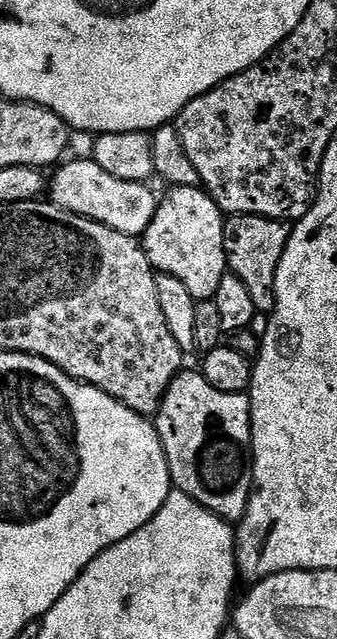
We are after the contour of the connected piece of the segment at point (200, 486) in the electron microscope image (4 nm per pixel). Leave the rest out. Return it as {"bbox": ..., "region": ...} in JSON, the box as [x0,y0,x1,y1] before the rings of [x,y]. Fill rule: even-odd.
{"bbox":[155,369,253,514],"region":[[[182,369],[171,380],[161,400],[155,425],[174,487],[215,514],[244,514],[249,489],[253,487],[253,433],[248,393],[219,392],[219,388],[203,380],[200,369]]]}

